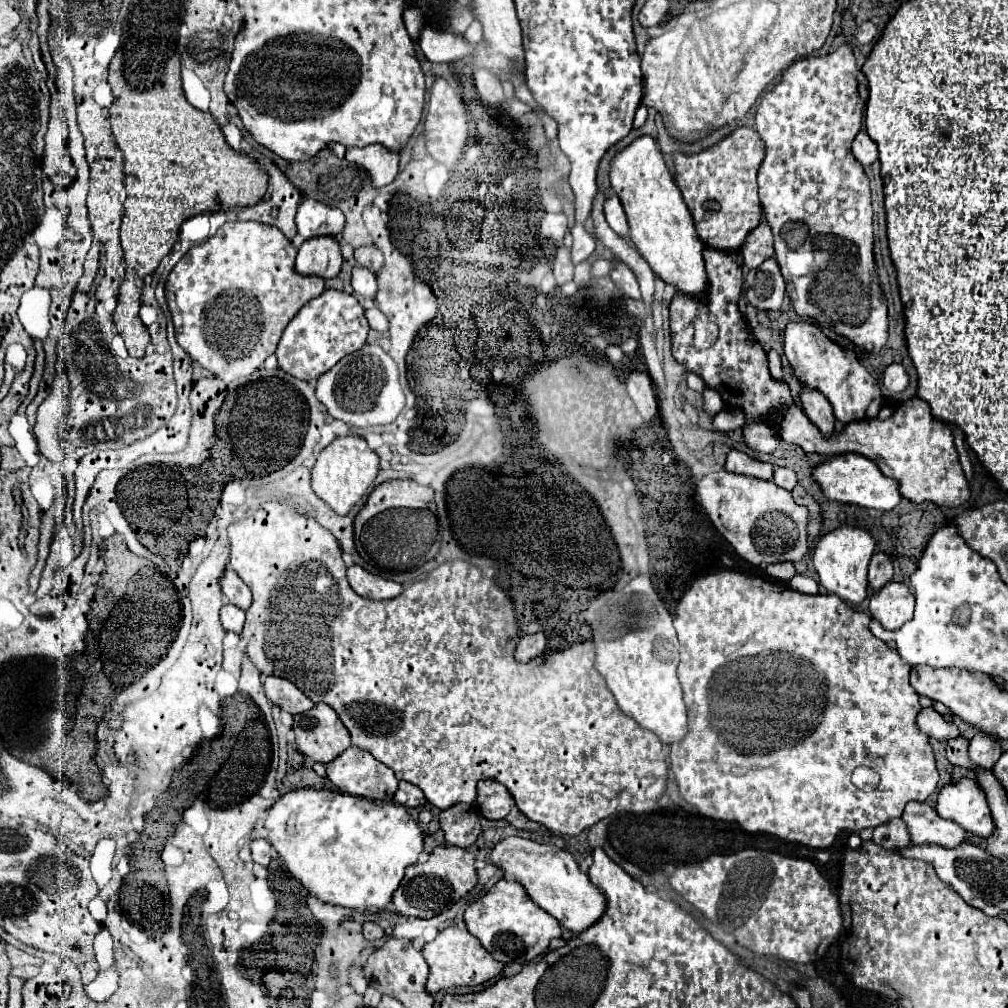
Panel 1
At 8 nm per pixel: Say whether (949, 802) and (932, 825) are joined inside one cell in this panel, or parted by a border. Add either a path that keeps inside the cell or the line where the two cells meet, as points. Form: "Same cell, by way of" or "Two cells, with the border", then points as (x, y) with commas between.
Two cells, with the border (934, 807), (935, 813), (938, 814), (940, 818), (945, 818), (946, 820), (956, 822), (956, 824), (962, 826), (964, 830), (967, 830), (970, 836)

